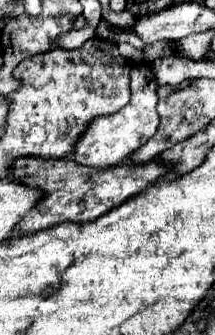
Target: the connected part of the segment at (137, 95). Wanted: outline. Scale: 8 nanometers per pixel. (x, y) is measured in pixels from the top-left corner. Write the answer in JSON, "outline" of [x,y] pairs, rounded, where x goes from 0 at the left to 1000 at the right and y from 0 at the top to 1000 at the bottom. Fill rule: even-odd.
{"outline":[[[647,185],[619,191],[609,203],[609,304],[572,316],[572,328],[535,340],[488,340],[442,352],[423,376],[377,400],[367,424],[349,424],[349,454],[330,472],[386,496],[433,496],[433,501],[498,501],[563,490],[581,472],[600,472],[609,454],[628,454],[656,430],[674,430],[740,376],[740,340],[730,340],[730,304],[721,304],[721,263],[730,239],[702,209],[693,185]]]}

